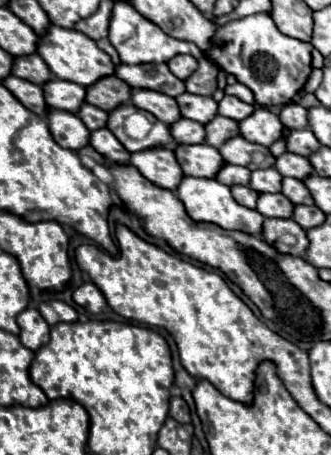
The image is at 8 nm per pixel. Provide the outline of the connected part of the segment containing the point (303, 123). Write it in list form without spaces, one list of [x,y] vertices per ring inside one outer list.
[[[291,103],[287,105],[281,115],[279,115],[281,123],[287,125],[289,129],[309,129],[309,113],[305,107],[297,105],[297,103]]]

